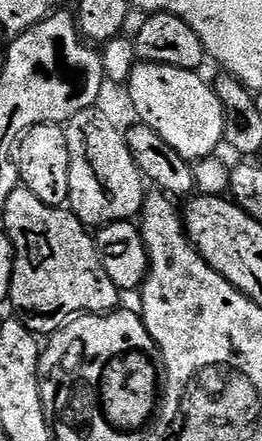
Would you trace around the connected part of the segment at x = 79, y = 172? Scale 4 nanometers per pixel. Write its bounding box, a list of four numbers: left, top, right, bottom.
[64,106,146,229]

